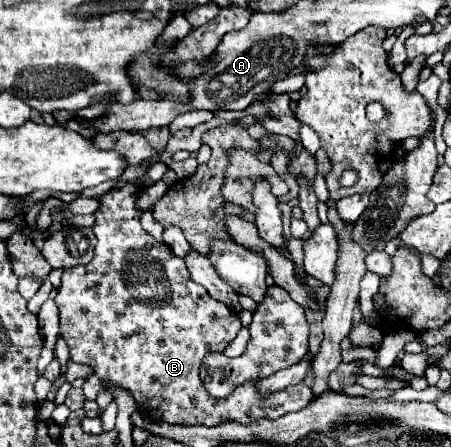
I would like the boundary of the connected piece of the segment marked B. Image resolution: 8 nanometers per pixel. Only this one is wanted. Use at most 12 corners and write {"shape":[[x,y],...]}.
{"shape":[[97,196],[89,264],[55,304],[71,360],[171,424],[247,426],[303,384],[223,400],[199,378],[241,324],[141,228]]}

